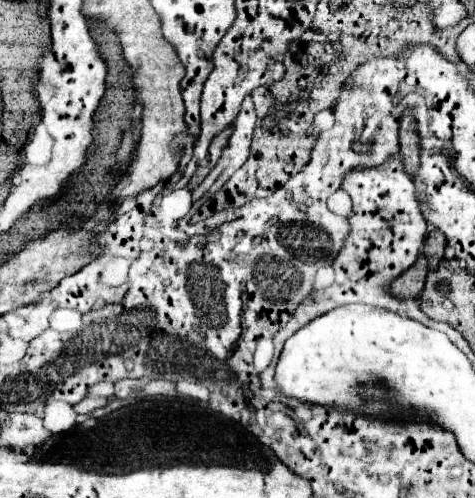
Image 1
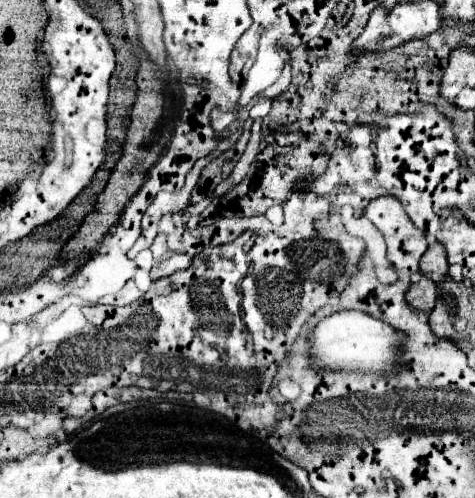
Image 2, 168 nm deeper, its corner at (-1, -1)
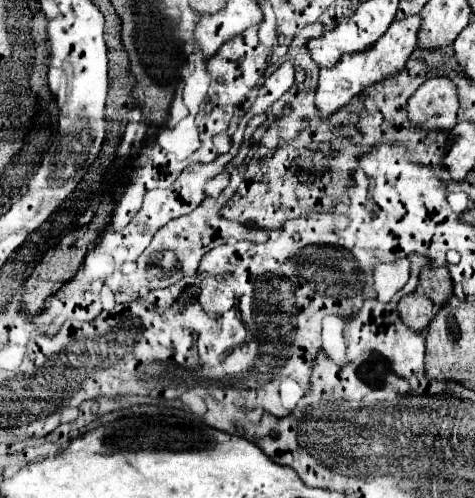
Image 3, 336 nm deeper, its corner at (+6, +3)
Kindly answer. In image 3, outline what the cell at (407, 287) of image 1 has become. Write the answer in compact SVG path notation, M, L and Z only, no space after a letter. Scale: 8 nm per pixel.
M411 292L399 300L399 314L405 324L423 330L433 318L433 302L429 302L427 294Z

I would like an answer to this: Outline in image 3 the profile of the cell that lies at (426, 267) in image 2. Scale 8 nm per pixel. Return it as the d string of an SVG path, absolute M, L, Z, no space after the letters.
M423 268L419 274L419 290L425 292L435 306L441 306L441 302L453 294L453 280L449 278L447 268Z

